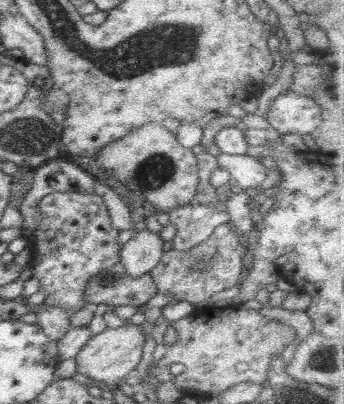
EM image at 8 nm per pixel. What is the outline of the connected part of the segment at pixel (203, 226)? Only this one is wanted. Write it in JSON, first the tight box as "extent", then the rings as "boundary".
{"extent":[168,152,230,251],"boundary":[[[202,152],[196,155],[198,161],[198,187],[194,199],[190,200],[188,204],[178,206],[168,212],[170,223],[176,225],[176,235],[172,239],[173,249],[176,251],[186,251],[190,247],[206,241],[212,235],[214,229],[219,225],[230,223],[228,215],[228,207],[223,199],[223,192],[219,192],[210,184],[210,177],[212,173],[219,170],[219,164],[216,156],[208,152]]]}

